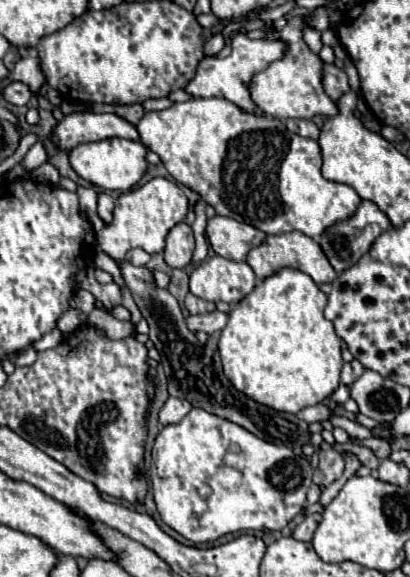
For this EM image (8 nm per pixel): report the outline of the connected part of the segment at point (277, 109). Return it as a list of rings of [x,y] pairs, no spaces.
[[[293,18],[287,22],[283,30],[271,32],[267,38],[279,38],[289,44],[289,52],[283,60],[269,64],[263,72],[255,74],[249,82],[249,94],[255,106],[273,118],[285,120],[285,118],[313,118],[315,114],[333,116],[337,112],[337,106],[333,100],[323,92],[321,86],[321,68],[323,60],[313,54],[307,44],[303,42],[303,22],[301,18]]]

